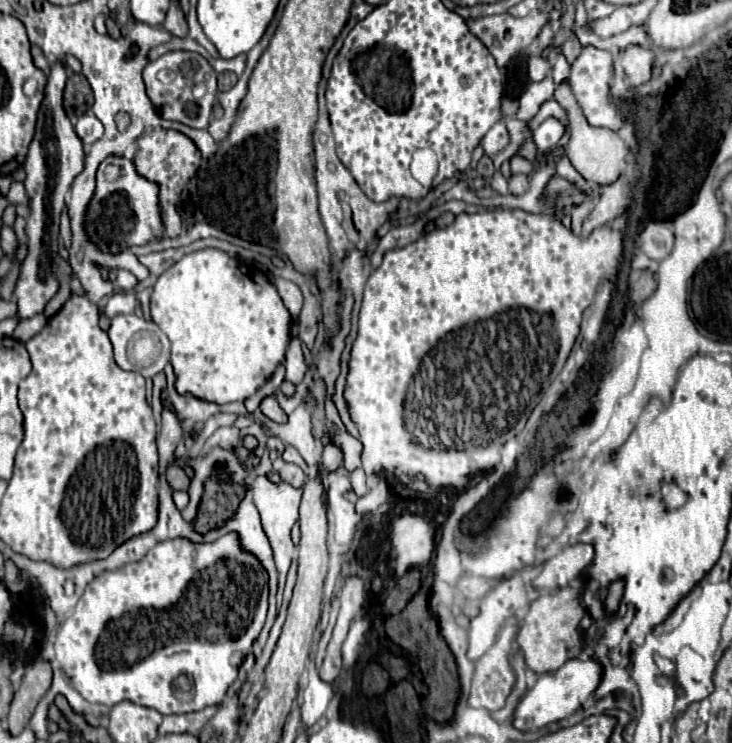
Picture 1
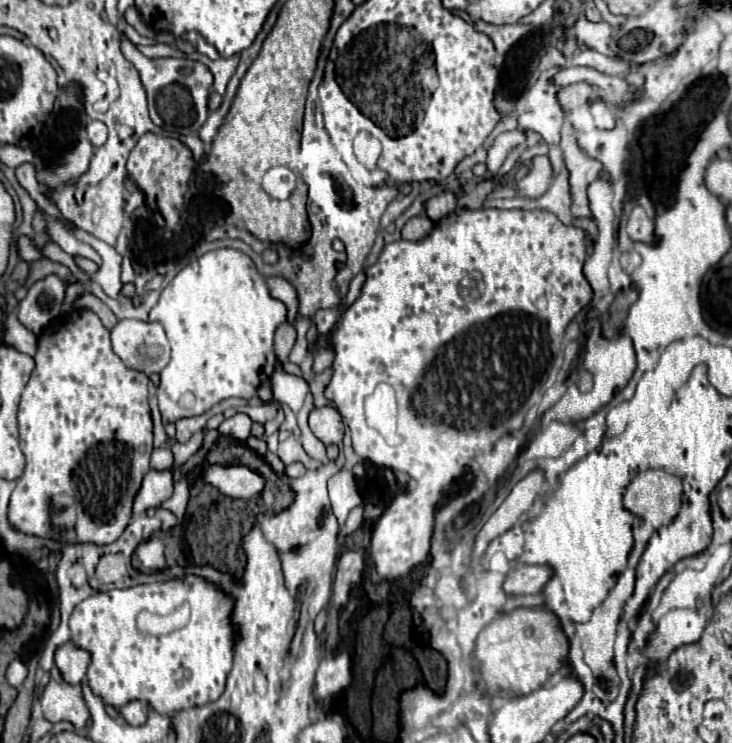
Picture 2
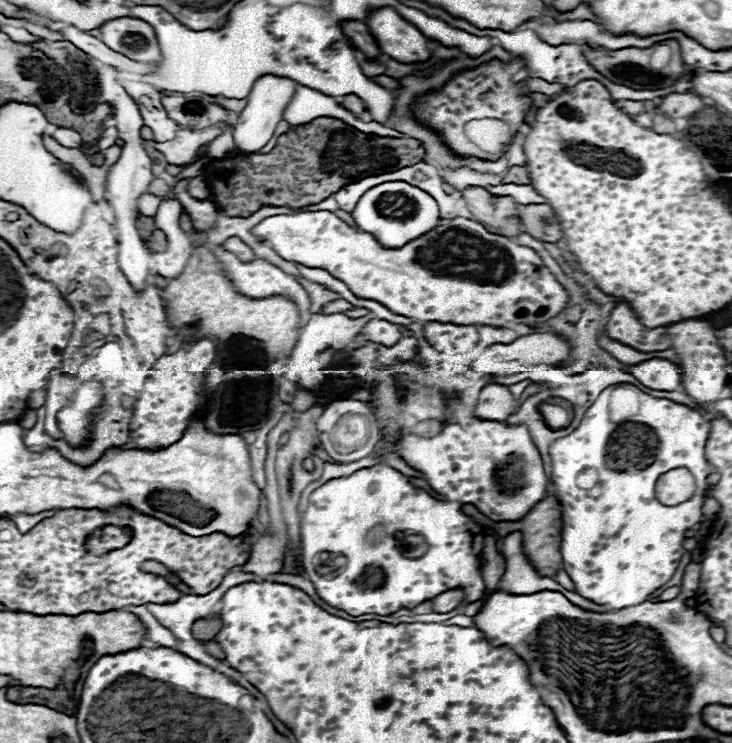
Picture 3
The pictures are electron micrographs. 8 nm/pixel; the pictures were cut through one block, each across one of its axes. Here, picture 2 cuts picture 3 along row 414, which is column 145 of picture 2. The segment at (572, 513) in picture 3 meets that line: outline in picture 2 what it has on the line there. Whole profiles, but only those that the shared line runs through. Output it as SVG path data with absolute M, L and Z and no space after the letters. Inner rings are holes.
M186 574L182 578L172 578L172 580L164 580L164 582L152 582L152 584L138 584L138 586L130 586L130 588L114 588L114 590L108 590L108 592L96 592L92 596L88 596L86 600L82 600L74 612L70 614L70 642L76 646L76 648L82 648L86 652L90 652L90 664L88 664L88 670L86 670L86 678L88 678L88 684L92 688L92 692L102 698L104 704L110 704L114 708L120 708L132 700L142 700L146 702L154 712L158 714L170 714L170 712L178 712L178 710L186 710L186 708L194 708L194 706L204 706L208 702L214 702L220 698L220 694L224 692L224 686L226 686L226 678L228 678L228 672L232 670L232 652L234 652L234 644L238 640L238 626L232 622L232 612L234 612L234 598L220 590L214 582L206 580L206 578L200 578L200 576L194 576L194 574ZM148 610L150 614L156 614L156 616L162 616L166 620L172 620L172 616L176 616L176 624L164 624L164 632L152 636L152 634L142 634L136 626L136 616L140 612Z

